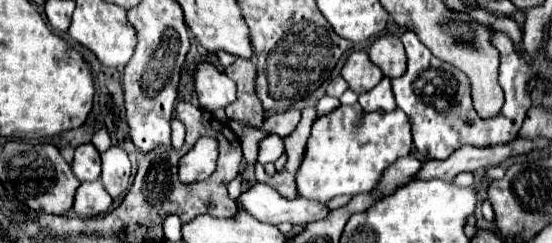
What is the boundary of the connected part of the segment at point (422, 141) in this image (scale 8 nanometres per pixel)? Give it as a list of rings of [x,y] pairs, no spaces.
[[[412,30],[402,32],[402,42],[406,46],[406,54],[408,54],[408,70],[404,76],[392,80],[392,90],[396,96],[398,108],[404,110],[410,118],[414,146],[422,158],[444,160],[454,150],[458,150],[460,146],[466,146],[466,144],[486,148],[486,146],[508,144],[518,136],[524,116],[532,106],[528,82],[536,76],[536,72],[526,58],[518,56],[512,40],[504,32],[490,30],[490,42],[500,52],[500,76],[498,78],[500,78],[500,86],[504,90],[506,102],[504,102],[502,110],[488,120],[484,120],[476,114],[476,110],[472,106],[470,86],[468,86],[470,80],[464,72],[460,72],[452,64],[436,58]]]

